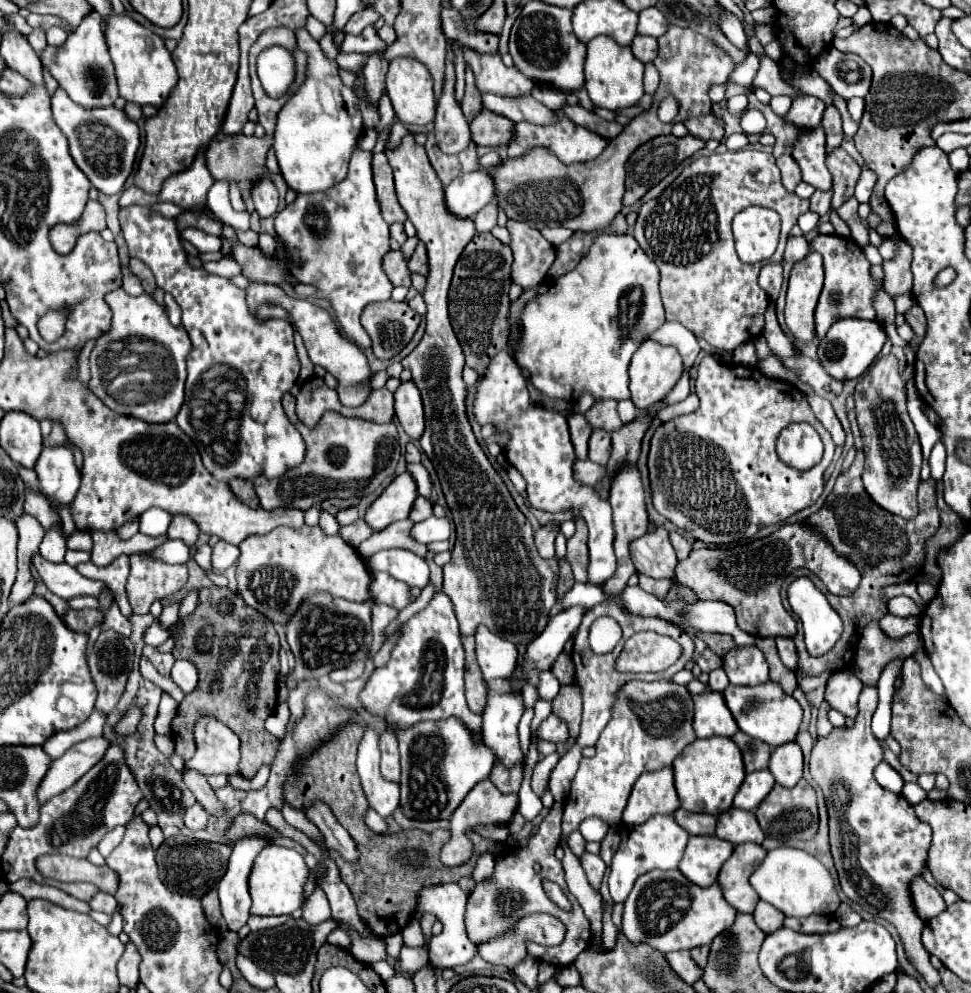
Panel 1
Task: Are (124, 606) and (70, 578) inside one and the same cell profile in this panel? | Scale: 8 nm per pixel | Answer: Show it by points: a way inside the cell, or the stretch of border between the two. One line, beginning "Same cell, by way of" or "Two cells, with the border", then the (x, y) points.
Two cells, with the border (76, 568), (77, 572), (85, 576), (85, 578), (91, 578), (91, 580), (100, 580), (101, 582), (108, 584), (109, 592)

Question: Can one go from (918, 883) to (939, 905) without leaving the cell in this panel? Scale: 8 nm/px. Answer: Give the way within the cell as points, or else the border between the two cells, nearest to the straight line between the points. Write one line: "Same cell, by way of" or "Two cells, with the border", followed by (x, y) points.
Same cell, by way of (923, 900)

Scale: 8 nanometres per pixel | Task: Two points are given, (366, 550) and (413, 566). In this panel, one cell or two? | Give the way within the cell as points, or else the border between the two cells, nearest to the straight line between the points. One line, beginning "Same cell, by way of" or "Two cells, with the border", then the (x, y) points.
Two cells, with the border (369, 558), (382, 549), (405, 548), (425, 559)

